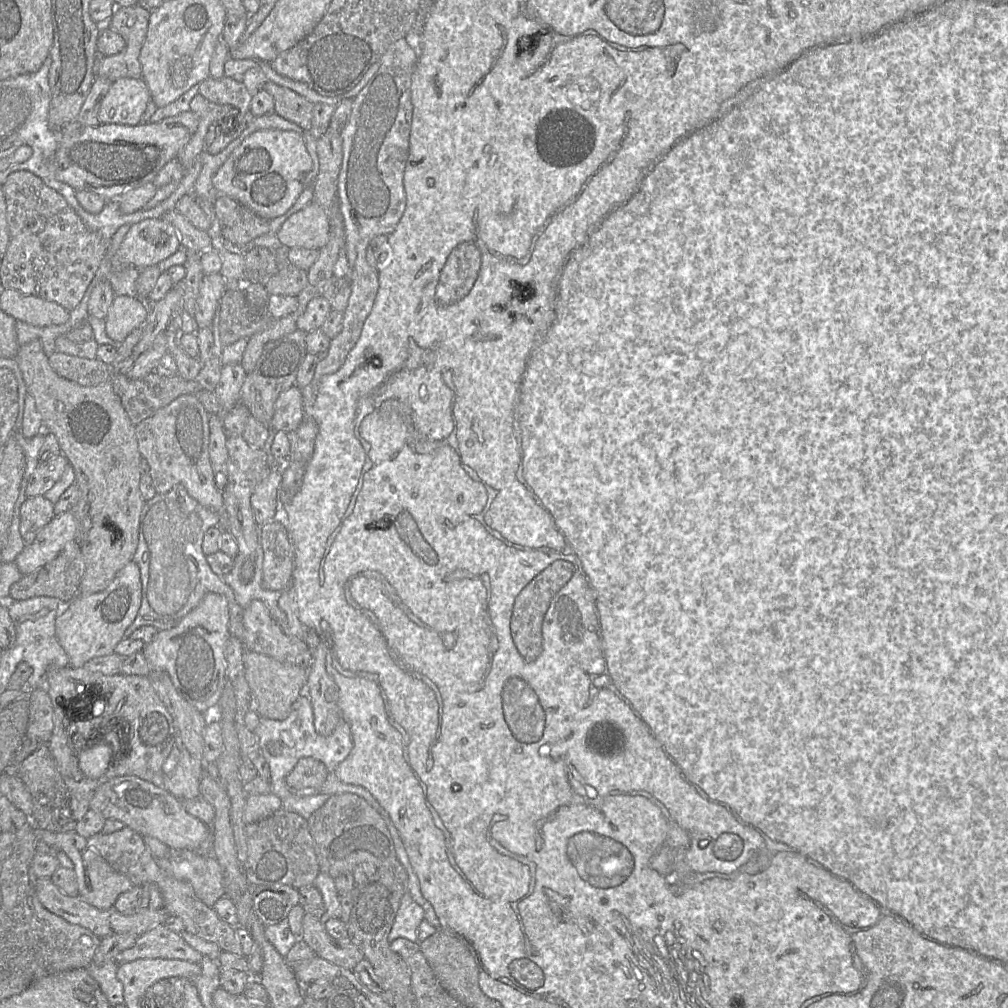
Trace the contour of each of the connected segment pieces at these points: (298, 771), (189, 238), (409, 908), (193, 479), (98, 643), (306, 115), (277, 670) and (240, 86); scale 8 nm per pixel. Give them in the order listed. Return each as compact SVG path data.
M311 757L301 758L286 777L286 784L293 790L320 788L328 776L325 765Z
M176 209L167 212L162 218L173 225L181 247L188 252L201 254L212 247L212 238L209 233L196 228Z
M408 891L401 898L392 928L388 934L388 942L397 938L418 941L418 927L424 919L424 910L411 897Z
M181 395L135 426L135 434L139 453L150 467L156 493L165 495L175 485L182 484L200 505L220 516L220 526L225 529L222 492L215 485L209 458L209 415L196 395Z
M132 560L115 576L109 586L88 596L77 595L65 604L55 621L56 636L75 668L92 658L114 653L116 645L124 638L125 630L133 623L142 599L139 566Z
M266 81L262 89L273 96L275 113L306 131L310 130L314 105L312 102L293 90L271 81Z
M244 649L243 664L245 679L251 692L252 708L263 718L286 719L293 703L301 694L305 694L308 668L283 663L247 649Z
M227 76L219 79L211 77L199 84L199 94L210 102L222 105L232 105L237 109L236 115L228 117L228 121L243 121L250 114L253 94L242 82Z

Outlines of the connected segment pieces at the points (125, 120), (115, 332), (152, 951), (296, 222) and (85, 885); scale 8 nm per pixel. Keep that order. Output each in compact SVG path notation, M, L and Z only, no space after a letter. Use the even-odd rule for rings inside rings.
M120 78L113 82L101 103L100 124L138 125L150 100L142 78Z
M127 295L116 296L105 318L107 336L122 343L135 328L147 319L149 305L148 299Z
M158 925L139 936L133 946L116 956L115 961L122 964L147 958L180 959L200 963L203 955L187 944L180 933Z
M311 202L288 217L277 232L282 246L320 250L330 233L329 218L325 210Z
M35 827L35 837L55 845L58 850L63 851L72 860L78 883L77 895L92 906L102 910L109 909L120 894L133 888L134 885L129 878L113 869L102 856L88 845L87 839L80 836L76 830L60 833Z

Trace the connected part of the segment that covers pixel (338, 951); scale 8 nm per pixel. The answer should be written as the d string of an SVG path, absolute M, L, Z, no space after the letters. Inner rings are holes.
M305 913L299 935L319 956L335 965L353 970L364 959L362 951L349 938L335 939L330 936L325 924L314 915Z

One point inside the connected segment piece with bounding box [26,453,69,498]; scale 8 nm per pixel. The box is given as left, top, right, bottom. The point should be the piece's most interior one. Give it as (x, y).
(46, 474)

